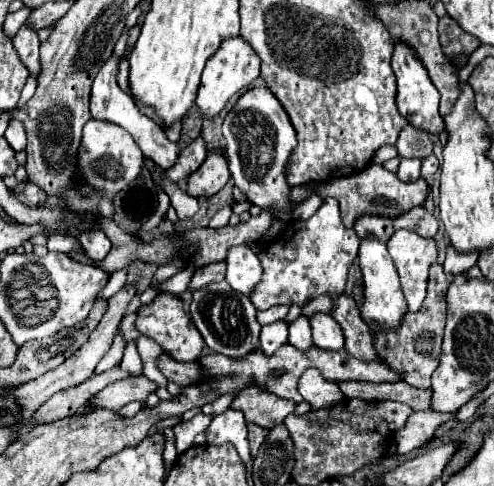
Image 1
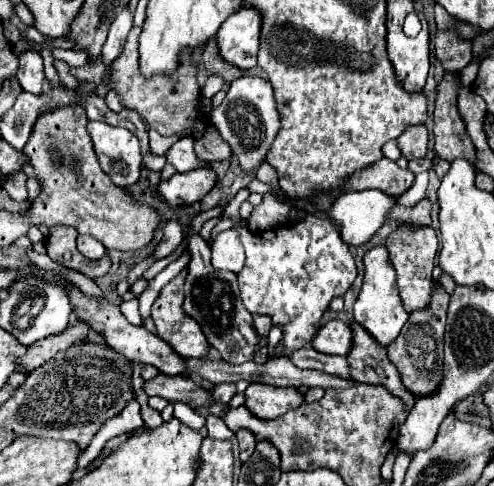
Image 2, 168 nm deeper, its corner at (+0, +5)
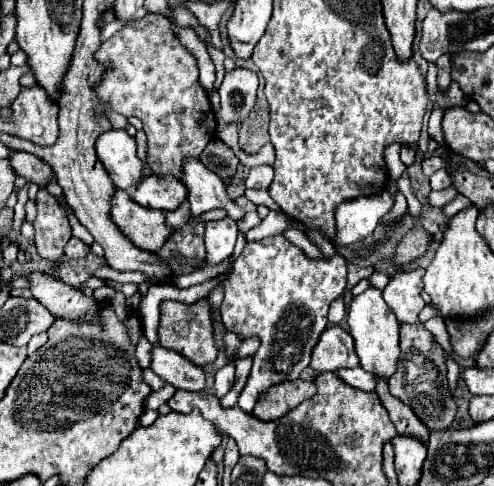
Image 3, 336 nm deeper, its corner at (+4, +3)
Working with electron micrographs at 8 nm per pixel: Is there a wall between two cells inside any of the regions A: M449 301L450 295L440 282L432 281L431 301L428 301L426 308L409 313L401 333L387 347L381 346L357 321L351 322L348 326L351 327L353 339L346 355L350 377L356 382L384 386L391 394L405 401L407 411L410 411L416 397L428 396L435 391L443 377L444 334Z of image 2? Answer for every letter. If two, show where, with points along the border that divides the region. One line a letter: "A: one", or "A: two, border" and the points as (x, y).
A: two, border (386, 347), (386, 355), (398, 371), (402, 385), (415, 397)

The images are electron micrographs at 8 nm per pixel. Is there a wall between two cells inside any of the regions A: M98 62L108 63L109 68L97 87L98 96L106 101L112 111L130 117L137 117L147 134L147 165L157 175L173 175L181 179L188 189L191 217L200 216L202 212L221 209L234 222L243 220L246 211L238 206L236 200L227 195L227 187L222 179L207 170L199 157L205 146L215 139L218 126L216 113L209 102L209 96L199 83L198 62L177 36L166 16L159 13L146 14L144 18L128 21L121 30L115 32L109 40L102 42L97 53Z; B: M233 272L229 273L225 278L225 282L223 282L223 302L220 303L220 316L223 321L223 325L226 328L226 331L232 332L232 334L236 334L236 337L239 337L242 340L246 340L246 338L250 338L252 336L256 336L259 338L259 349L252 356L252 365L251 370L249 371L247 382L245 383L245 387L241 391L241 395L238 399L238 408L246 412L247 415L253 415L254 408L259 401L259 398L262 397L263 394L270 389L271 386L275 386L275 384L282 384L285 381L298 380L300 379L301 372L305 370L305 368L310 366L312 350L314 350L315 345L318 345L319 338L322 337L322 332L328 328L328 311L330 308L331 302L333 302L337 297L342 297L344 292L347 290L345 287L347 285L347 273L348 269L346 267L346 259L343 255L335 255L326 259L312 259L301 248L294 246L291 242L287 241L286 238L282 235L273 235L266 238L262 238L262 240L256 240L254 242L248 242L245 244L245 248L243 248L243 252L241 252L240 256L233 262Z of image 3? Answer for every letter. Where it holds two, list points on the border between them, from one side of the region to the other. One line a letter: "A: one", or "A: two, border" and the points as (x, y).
A: two, border (198, 159), (189, 157), (183, 163), (182, 180)
B: one

